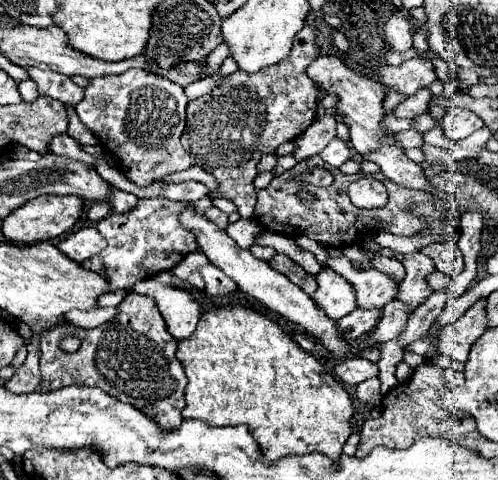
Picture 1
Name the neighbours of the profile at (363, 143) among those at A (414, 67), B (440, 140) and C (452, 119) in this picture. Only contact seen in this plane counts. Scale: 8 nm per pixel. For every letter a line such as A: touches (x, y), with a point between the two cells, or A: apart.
A: touches (380, 83)
B: apart
C: apart

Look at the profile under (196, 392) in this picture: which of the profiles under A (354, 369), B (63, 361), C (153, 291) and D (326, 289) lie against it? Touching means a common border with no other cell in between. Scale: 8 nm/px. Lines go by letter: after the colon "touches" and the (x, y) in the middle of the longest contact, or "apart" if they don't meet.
A: touches (336, 378)
B: touches (186, 380)
C: touches (193, 331)
D: apart

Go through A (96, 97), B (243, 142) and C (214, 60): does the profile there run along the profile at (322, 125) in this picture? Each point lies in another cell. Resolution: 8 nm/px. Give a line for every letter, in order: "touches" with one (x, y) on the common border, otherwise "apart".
A: apart
B: touches (305, 129)
C: apart

